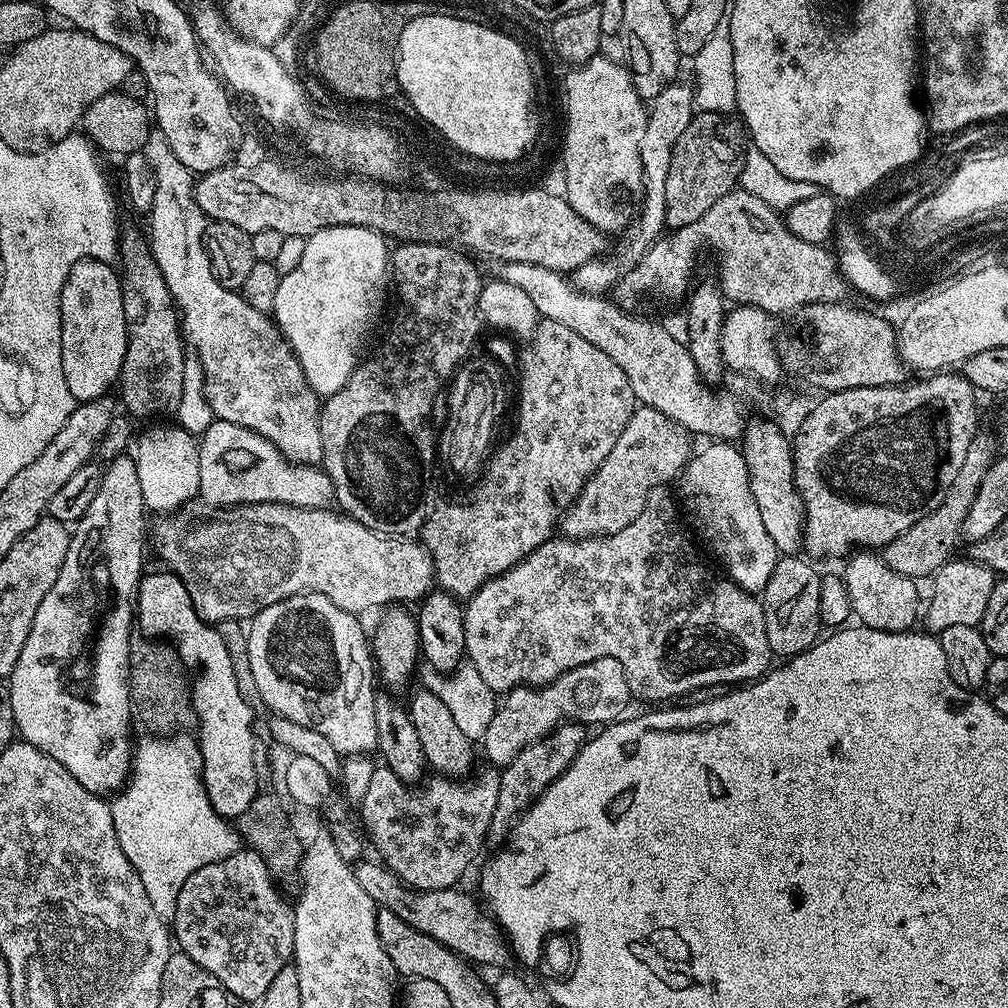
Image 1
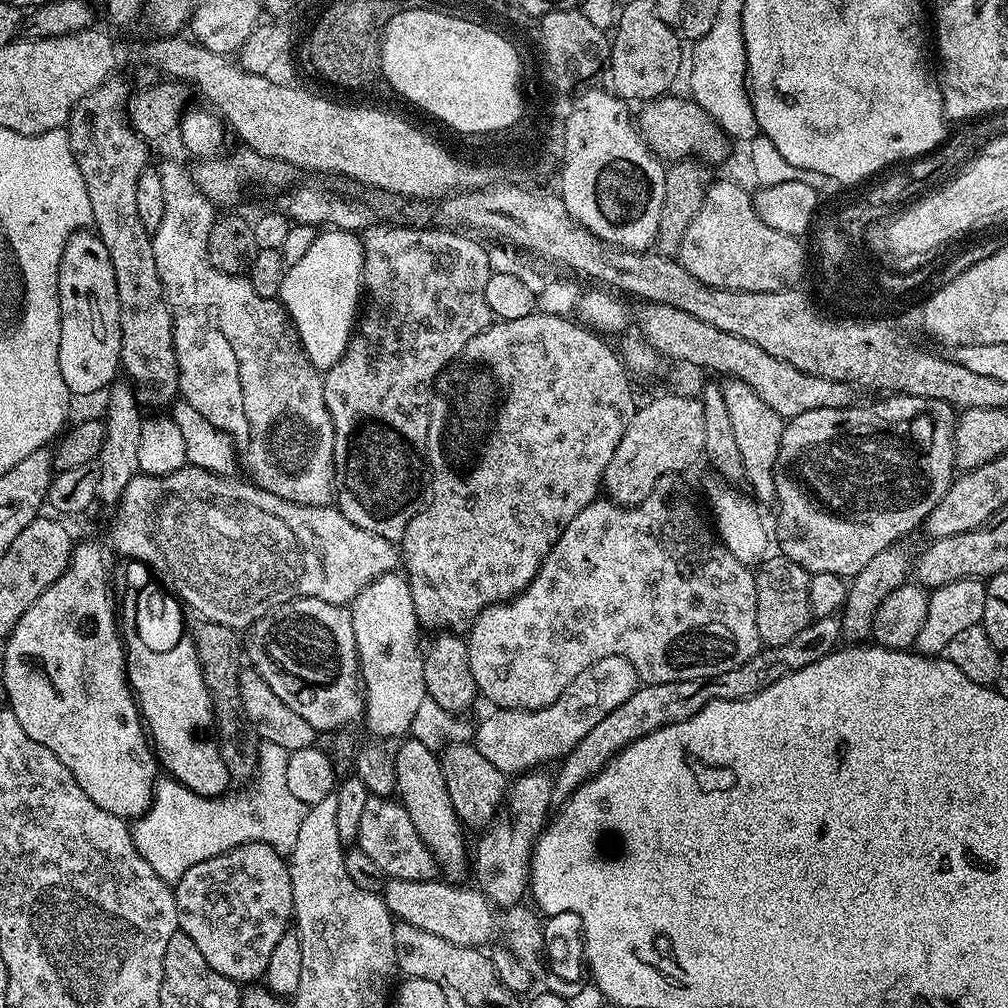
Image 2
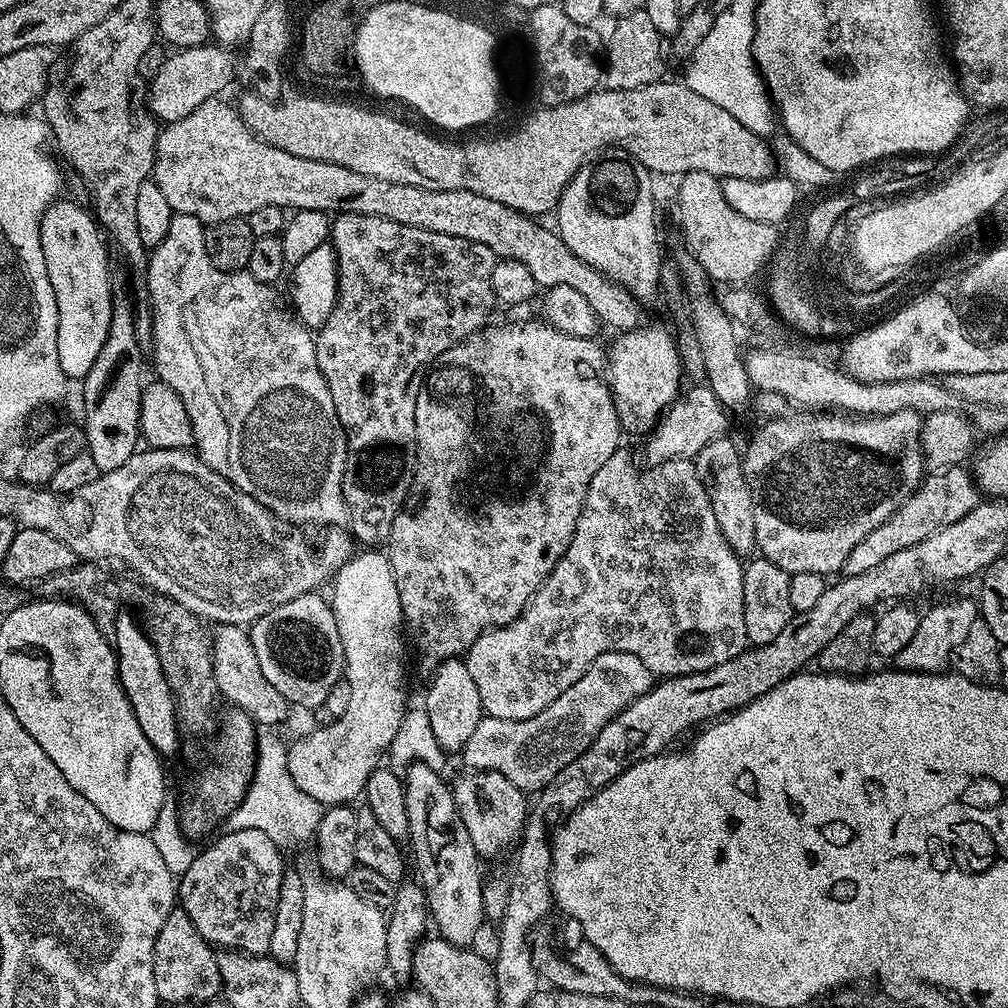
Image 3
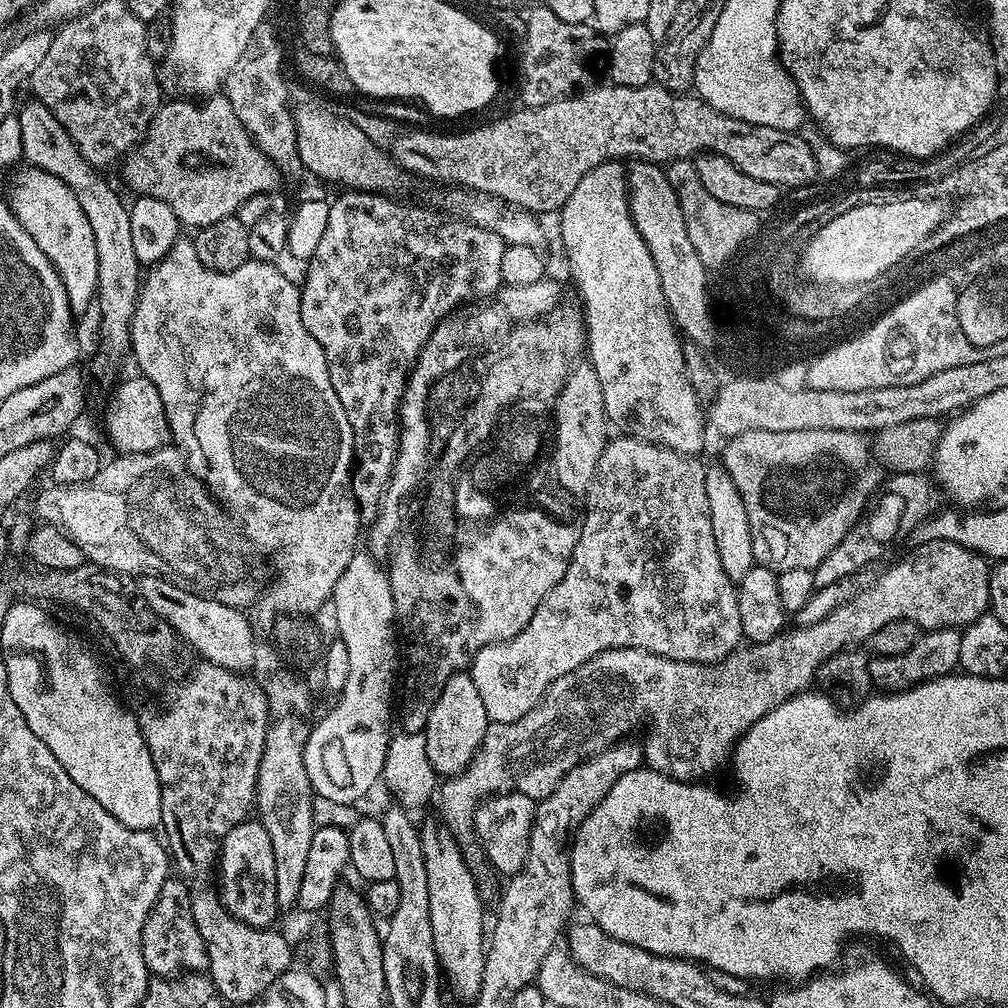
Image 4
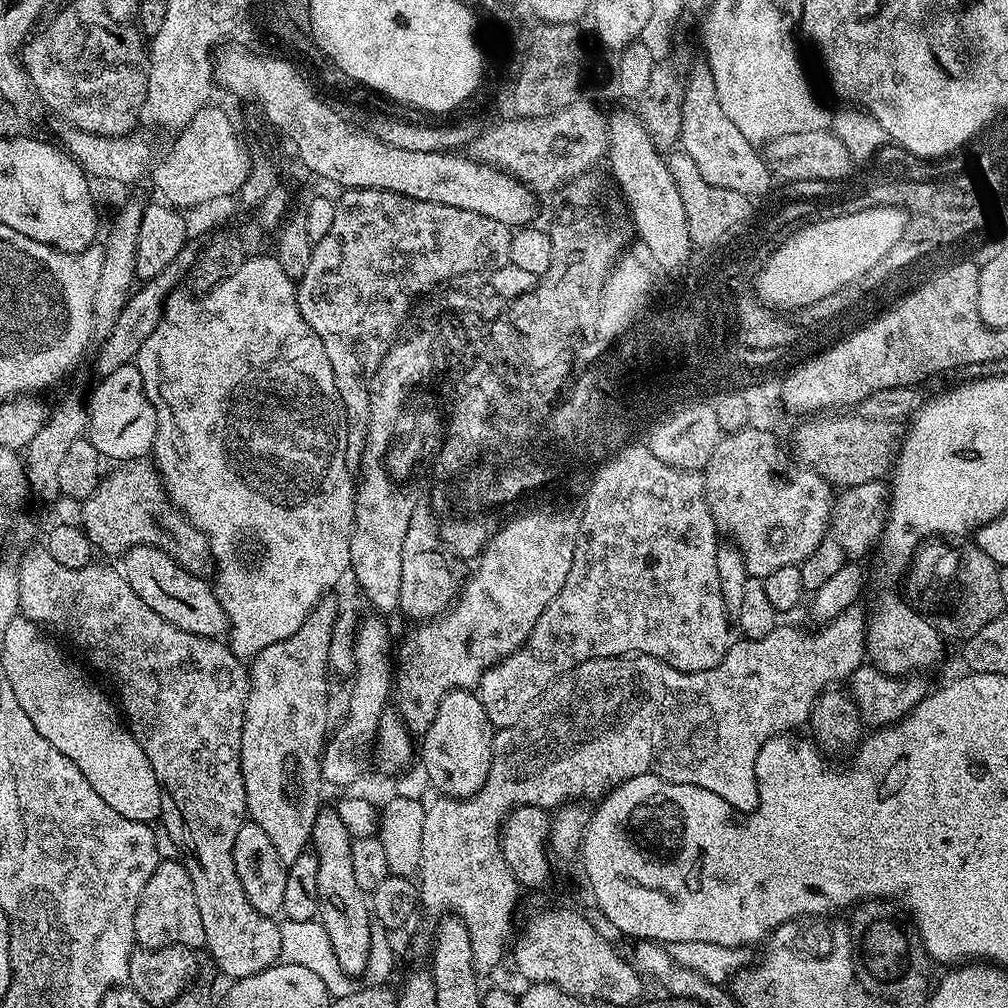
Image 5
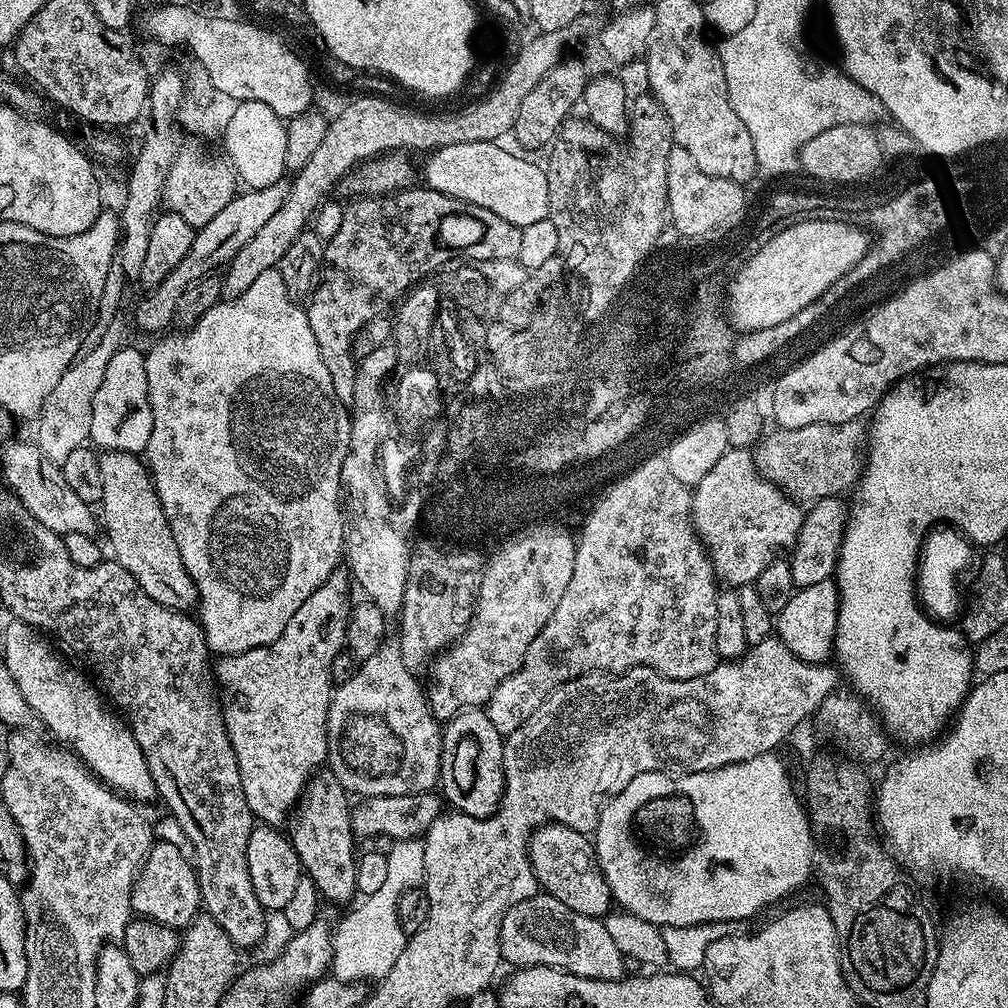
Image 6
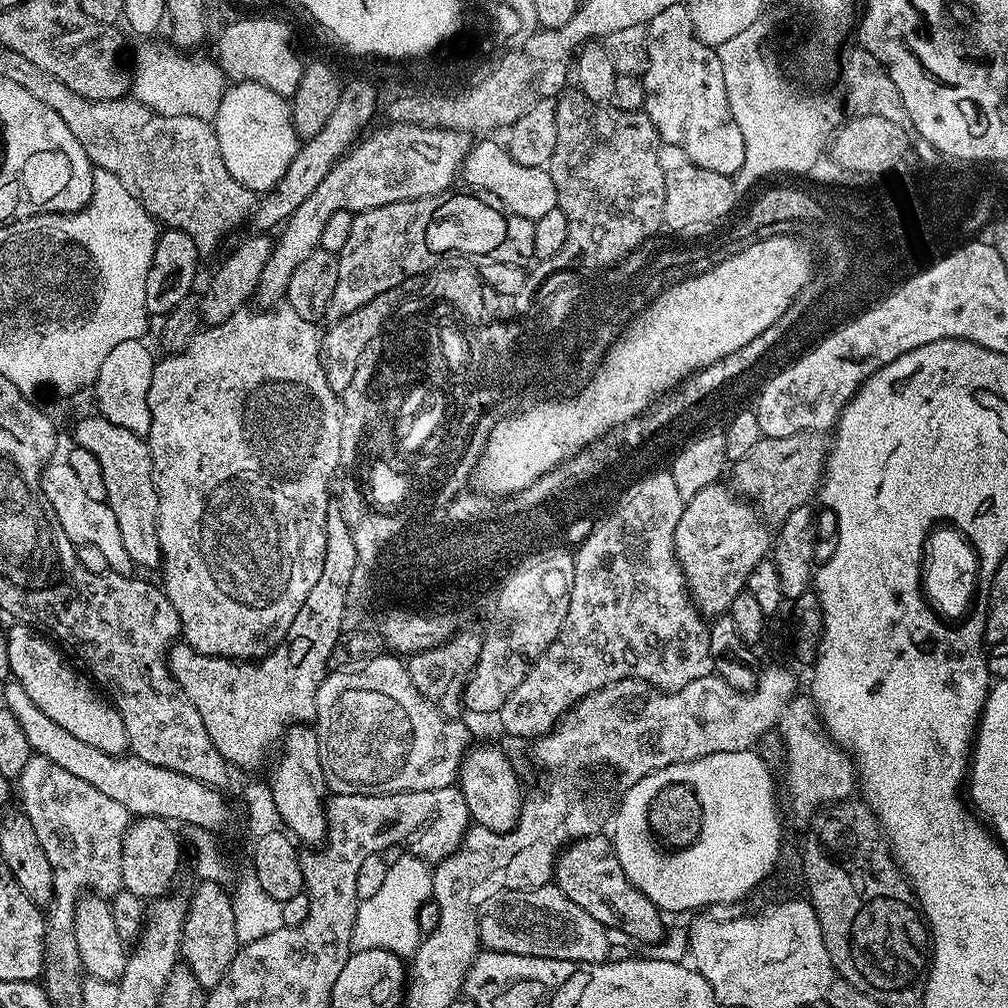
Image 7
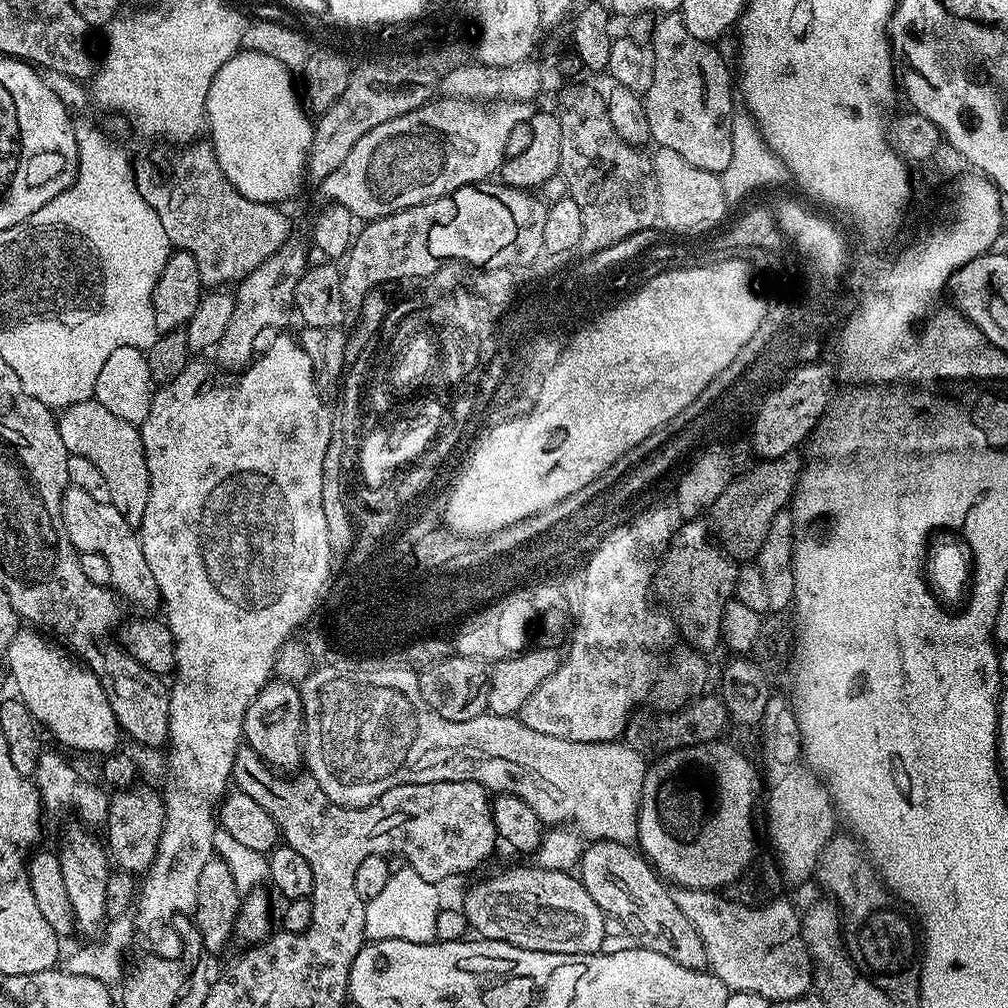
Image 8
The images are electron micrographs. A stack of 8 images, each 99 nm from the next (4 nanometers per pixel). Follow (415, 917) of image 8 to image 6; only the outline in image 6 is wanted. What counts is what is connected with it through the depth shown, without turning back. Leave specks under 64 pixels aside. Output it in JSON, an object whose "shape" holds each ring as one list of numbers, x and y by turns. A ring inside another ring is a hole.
{"shape":[[420,838,394,840,386,848,387,873,384,883,374,894,363,897,360,905,339,925,332,934,332,964,330,972,337,980,356,982,360,976,373,976,378,982,390,974,390,966,398,962,406,935,399,920,399,899,411,888,424,882,424,842]]}

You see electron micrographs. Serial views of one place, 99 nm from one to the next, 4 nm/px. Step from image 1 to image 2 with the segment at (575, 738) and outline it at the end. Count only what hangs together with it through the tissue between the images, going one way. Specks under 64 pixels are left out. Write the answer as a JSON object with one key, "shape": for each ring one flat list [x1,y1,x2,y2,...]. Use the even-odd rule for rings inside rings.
{"shape":[[546,772,523,773,515,780,517,781,513,785,512,783,509,785,496,819,482,834,485,835,481,838,474,854,475,885,490,903,502,910,517,905,523,899,521,898,523,894,524,896,526,894,530,882,532,849,535,848,536,840,546,826,550,814,548,810,554,802,552,799,553,779,549,773,548,775]]}

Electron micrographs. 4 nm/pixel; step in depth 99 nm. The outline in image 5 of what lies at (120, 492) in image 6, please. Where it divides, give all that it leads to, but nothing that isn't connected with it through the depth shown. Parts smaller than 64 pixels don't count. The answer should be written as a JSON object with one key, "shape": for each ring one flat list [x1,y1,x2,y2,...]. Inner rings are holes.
{"shape":[[139,544,123,553,122,571,126,582,166,622,178,626,178,630,186,630,190,634,220,638,229,631,228,615,216,597,216,589,211,583,204,581,203,575,188,572,177,560,170,558,161,548,152,544]]}

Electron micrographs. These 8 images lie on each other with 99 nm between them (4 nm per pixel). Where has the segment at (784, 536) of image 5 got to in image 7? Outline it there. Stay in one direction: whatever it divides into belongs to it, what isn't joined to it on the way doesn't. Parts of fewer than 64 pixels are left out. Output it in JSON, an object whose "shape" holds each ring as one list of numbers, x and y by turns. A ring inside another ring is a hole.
{"shape":[[717,482,686,501,674,530,674,546,688,594,701,616,715,618,731,609,734,598,748,587,750,570,769,555,774,536,747,499]]}

